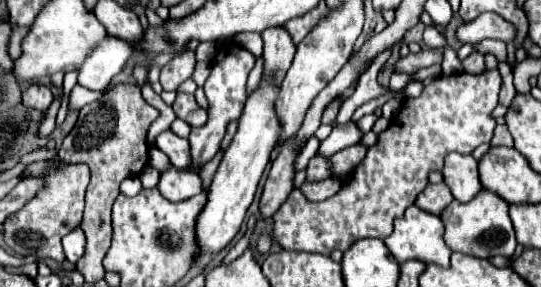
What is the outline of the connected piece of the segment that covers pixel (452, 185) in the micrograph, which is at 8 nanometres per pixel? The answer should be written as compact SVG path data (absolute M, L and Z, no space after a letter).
M452 152L444 158L444 170L442 170L444 182L450 188L452 196L458 202L470 202L480 190L480 178L478 178L478 162L468 154Z

